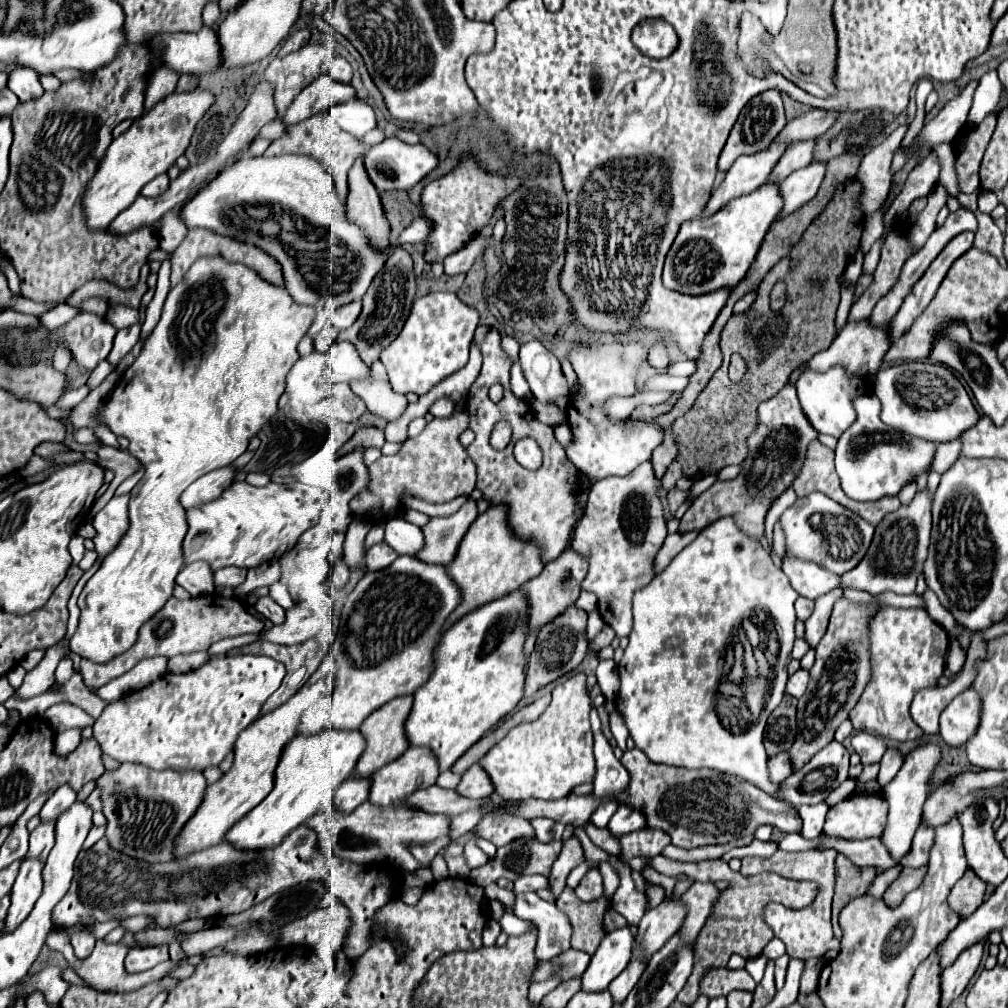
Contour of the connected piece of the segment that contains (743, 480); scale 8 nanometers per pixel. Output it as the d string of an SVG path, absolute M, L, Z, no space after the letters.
M787 382L773 398L759 404L759 424L747 438L749 454L741 464L739 476L733 480L715 482L707 492L703 492L681 518L679 532L703 530L711 522L729 514L735 518L735 524L743 534L753 540L761 540L765 534L765 516L769 508L799 476L807 456L807 446L817 436L819 432L811 426L799 404L795 384Z

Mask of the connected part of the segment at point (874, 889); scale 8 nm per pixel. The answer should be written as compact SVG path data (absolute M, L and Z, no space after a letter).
M898 864L884 872L878 872L875 880L868 888L867 894L881 898L889 885L900 875L903 866Z

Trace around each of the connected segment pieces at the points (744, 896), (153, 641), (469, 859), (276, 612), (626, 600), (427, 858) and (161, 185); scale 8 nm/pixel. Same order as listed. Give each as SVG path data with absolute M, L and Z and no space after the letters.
M701 860L701 862L687 862L685 874L691 876L693 880L697 878L713 878L715 880L727 880L729 886L719 894L713 912L709 914L705 926L701 928L695 944L693 944L693 954L695 954L695 964L693 964L693 972L687 980L687 984L683 986L683 990L677 994L677 1000L691 1006L695 1002L695 998L699 996L699 982L701 982L701 974L705 974L705 970L709 966L727 966L727 960L733 952L741 954L743 958L753 958L759 956L761 950L765 948L765 944L773 938L773 930L765 924L763 920L763 906L765 902L779 902L787 908L803 908L807 906L807 900L814 900L818 894L818 886L815 882L787 880L779 874L757 874L757 876L741 876L739 872L733 872L727 862L723 860Z
M217 594L189 598L189 600L169 598L167 604L141 626L137 642L127 652L119 654L117 658L113 658L107 664L95 664L95 662L83 658L79 664L79 674L83 676L83 682L89 688L99 688L99 686L111 682L113 678L125 674L127 670L131 670L143 658L149 658L155 654L165 654L167 658L177 656L177 654L191 654L197 650L207 650L209 644L213 644L221 638L241 636L241 634L259 634L261 630L263 630L263 622L257 620L245 608L245 604L237 598L225 598L225 596L219 598Z
M474 839L464 846L463 854L470 869L480 867L489 861L488 856L478 848Z
M261 596L261 598L257 600L255 608L257 608L261 614L265 614L273 624L283 622L283 618L285 618L285 610L283 610L271 596Z
M651 462L637 466L627 476L597 480L591 486L585 516L579 520L571 544L571 548L589 562L583 590L589 590L599 598L599 612L619 638L629 636L631 632L631 598L655 576L653 558L667 536L657 490L659 482L653 474Z
M441 838L441 842L433 842L433 846L417 846L417 848L413 848L413 856L417 858L419 864L429 866L433 862L433 858L437 856L437 852L441 848L447 848L449 842L451 842L449 838Z
M159 174L157 178L153 178L153 180L141 190L141 194L145 194L145 196L157 196L157 194L161 194L161 190L165 190L165 186L169 186L169 176L167 176L167 174Z

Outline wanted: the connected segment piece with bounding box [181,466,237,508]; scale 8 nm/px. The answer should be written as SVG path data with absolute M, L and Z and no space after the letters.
M223 466L217 470L211 470L209 474L201 476L199 480L195 480L181 496L181 504L183 508L189 506L199 506L199 502L211 502L217 496L221 496L221 492L235 480L237 468L233 466Z

